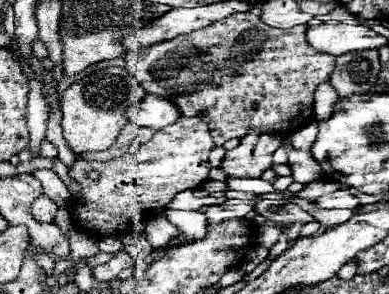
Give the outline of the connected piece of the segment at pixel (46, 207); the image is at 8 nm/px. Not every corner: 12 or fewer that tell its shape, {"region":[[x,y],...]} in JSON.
{"region":[[48,196],[32,204],[36,220],[52,222],[58,206]]}

